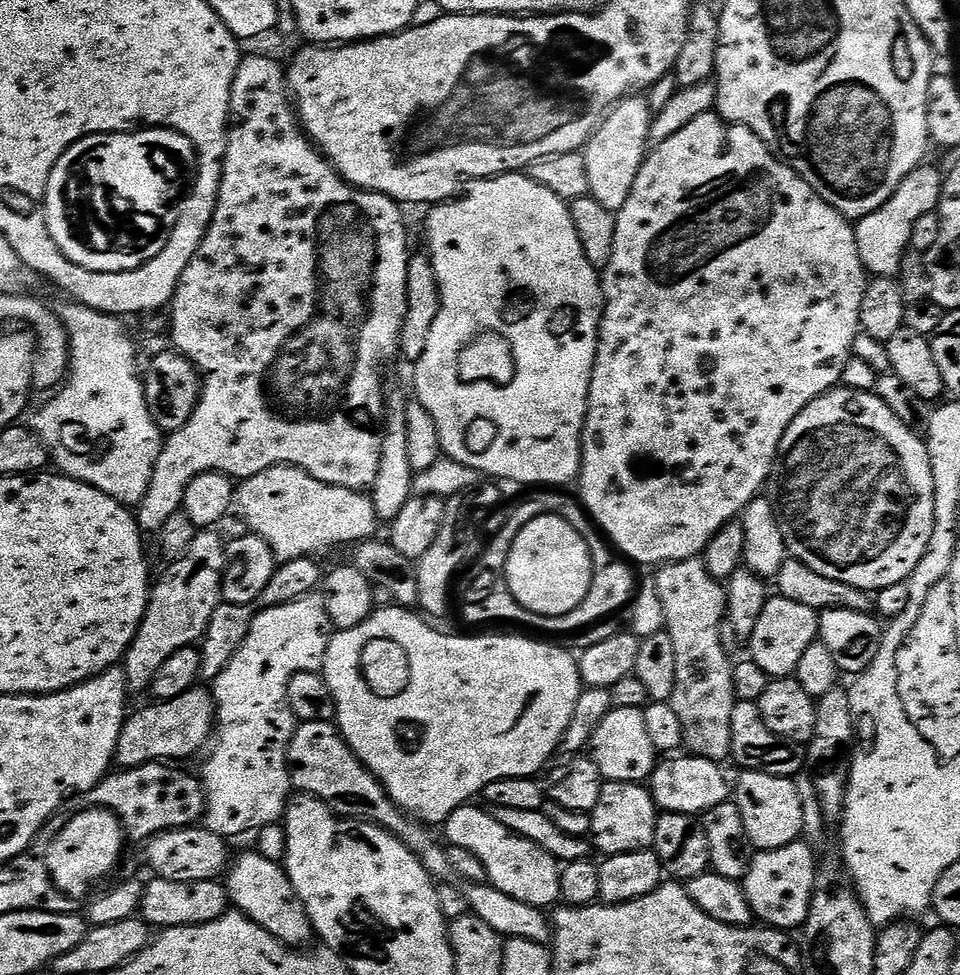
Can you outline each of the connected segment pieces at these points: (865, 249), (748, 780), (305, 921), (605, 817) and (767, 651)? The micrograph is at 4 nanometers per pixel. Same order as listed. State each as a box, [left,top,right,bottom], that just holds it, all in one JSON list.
[[855,162,944,278],[734,770,805,852],[226,850,313,950],[590,781,658,857],[750,595,820,678]]

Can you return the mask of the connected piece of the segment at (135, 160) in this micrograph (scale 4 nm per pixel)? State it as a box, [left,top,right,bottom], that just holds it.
[44,126,199,273]

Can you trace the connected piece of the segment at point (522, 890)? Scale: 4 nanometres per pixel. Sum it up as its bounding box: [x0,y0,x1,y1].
[442,806,561,909]

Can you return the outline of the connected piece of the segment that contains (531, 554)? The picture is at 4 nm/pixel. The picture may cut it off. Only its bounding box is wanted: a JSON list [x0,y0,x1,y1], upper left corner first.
[506,514,592,616]

